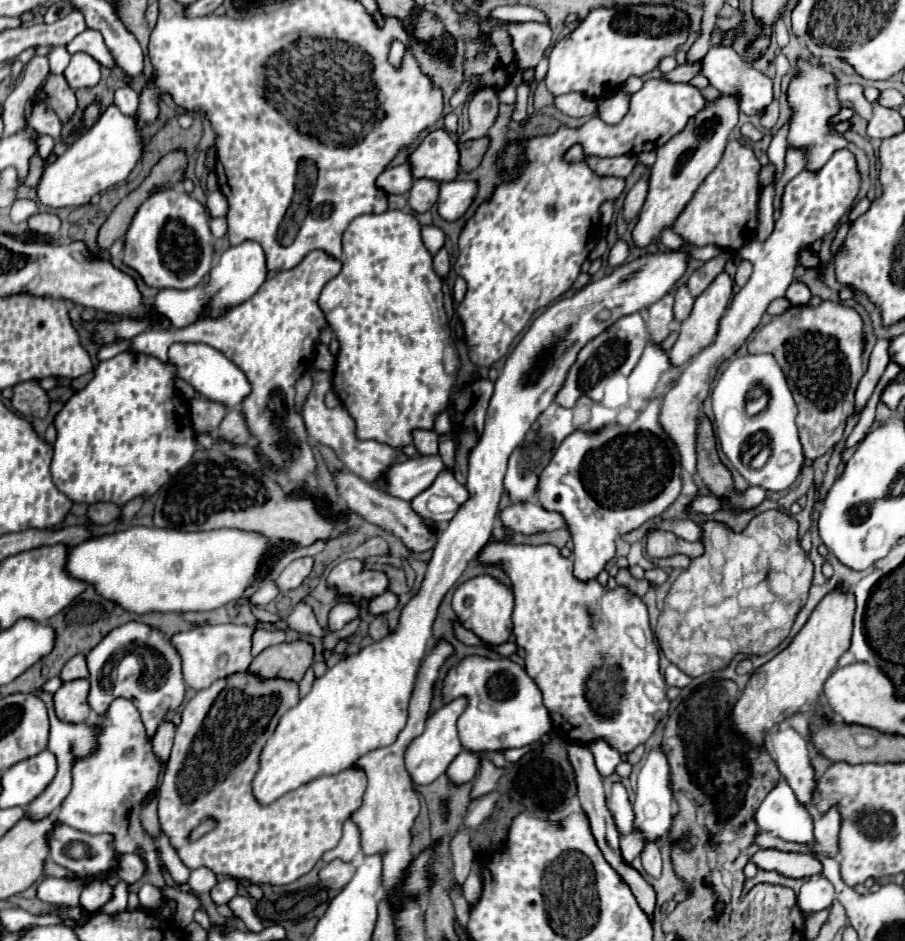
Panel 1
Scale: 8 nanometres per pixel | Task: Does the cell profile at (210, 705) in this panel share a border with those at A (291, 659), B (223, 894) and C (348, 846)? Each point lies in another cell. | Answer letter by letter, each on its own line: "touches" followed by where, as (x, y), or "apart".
A: touches (273, 677)
B: touches (232, 877)
C: touches (339, 838)

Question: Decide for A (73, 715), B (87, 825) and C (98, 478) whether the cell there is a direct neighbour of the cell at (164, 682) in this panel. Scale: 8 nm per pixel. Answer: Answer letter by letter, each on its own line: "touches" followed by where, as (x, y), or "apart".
A: touches (88, 695)
B: touches (137, 711)
C: apart

